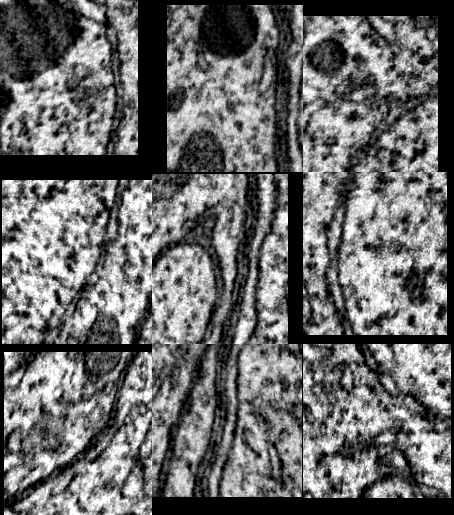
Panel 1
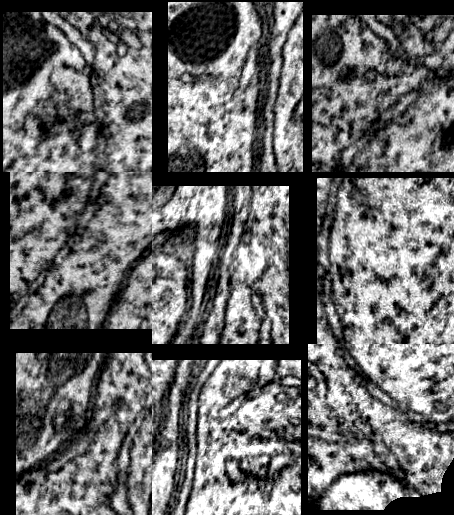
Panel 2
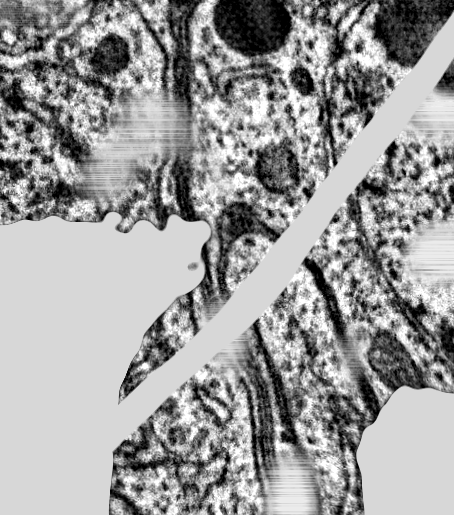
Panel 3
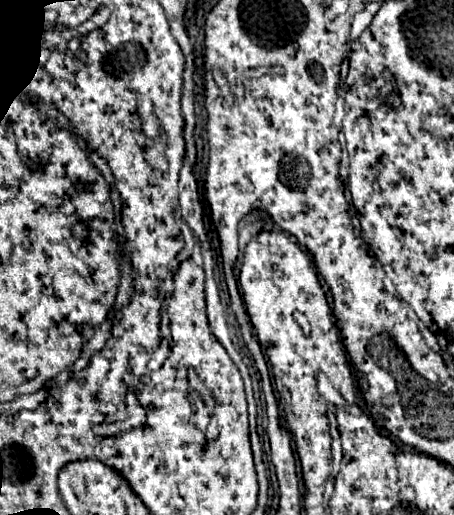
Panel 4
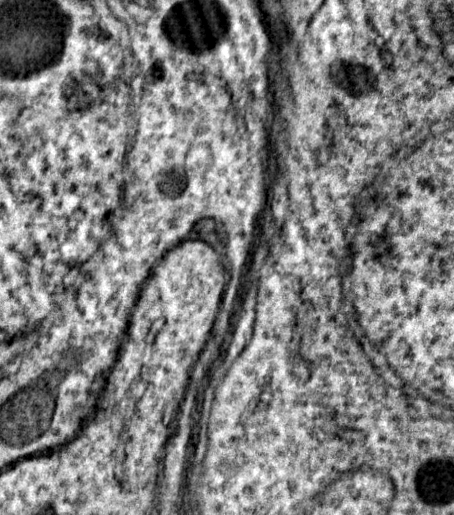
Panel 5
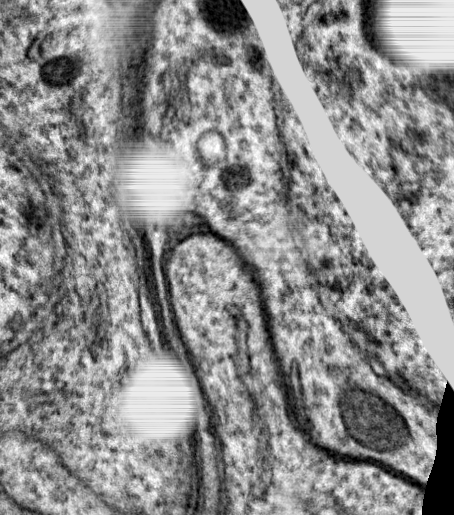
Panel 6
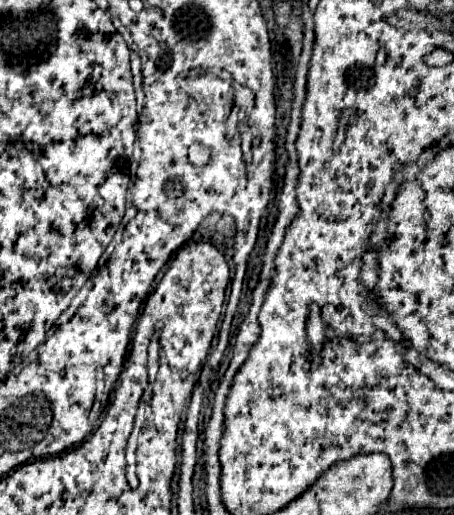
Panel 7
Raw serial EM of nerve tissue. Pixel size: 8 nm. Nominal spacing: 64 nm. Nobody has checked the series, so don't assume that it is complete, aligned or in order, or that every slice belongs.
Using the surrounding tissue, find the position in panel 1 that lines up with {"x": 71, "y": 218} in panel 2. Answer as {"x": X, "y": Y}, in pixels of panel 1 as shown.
{"x": 106, "y": 232}

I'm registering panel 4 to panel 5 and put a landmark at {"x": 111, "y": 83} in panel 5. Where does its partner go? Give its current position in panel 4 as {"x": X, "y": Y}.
{"x": 356, "y": 77}

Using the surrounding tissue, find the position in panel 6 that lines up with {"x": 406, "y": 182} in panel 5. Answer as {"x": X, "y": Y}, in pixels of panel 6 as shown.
{"x": 9, "y": 156}

